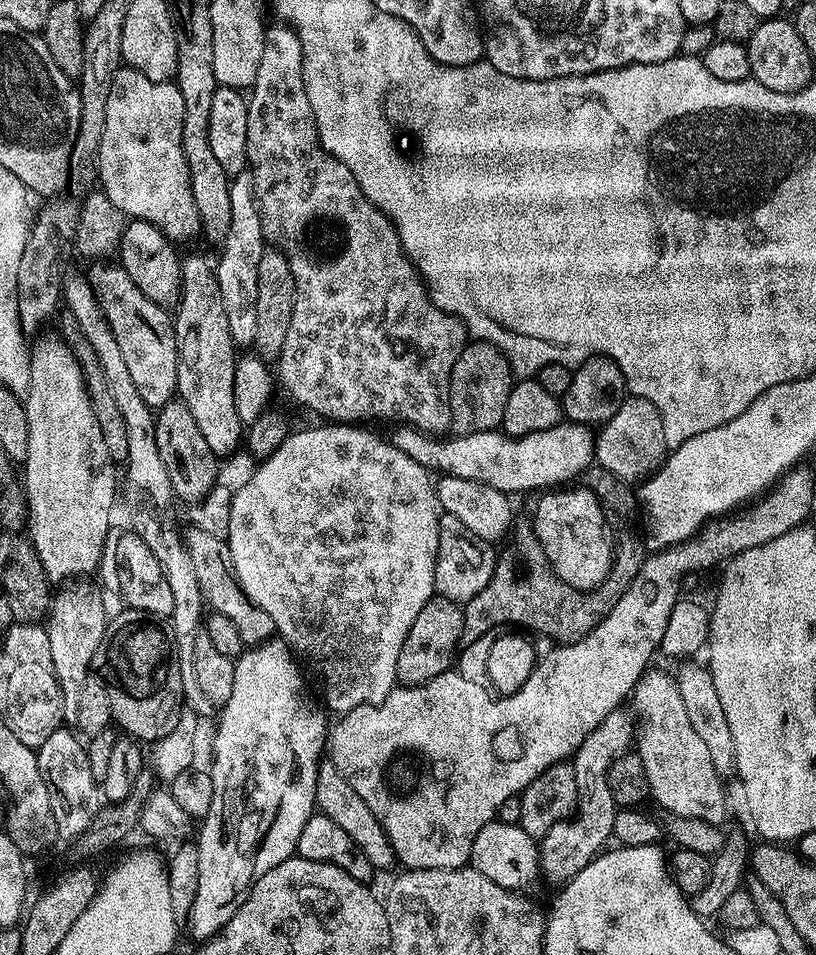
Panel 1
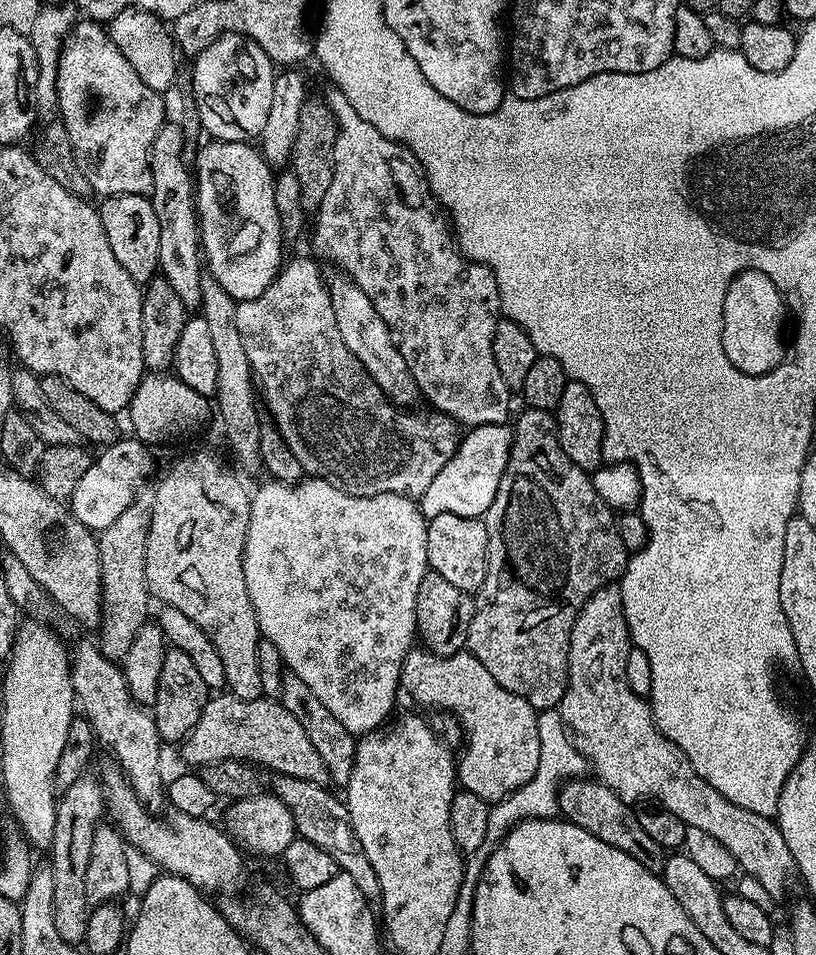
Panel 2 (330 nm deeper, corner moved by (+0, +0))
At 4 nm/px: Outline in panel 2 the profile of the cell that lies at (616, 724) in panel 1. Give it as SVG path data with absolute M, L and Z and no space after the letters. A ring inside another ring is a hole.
M619 583L603 584L590 599L584 603L582 610L576 615L576 621L570 634L568 647L568 685L564 696L560 699L558 709L568 735L571 736L574 747L590 762L595 779L599 780L618 798L635 805L642 800L658 800L666 806L666 810L674 810L678 818L689 828L697 828L710 838L718 838L730 854L734 854L737 869L745 876L758 878L762 886L769 891L776 901L783 901L792 879L797 879L798 873L794 854L790 854L790 846L786 846L786 838L782 838L780 828L769 817L759 816L750 810L738 807L730 802L714 786L702 779L694 770L686 754L667 735L656 729L654 709L645 697L639 696L631 689L630 682L624 673L626 658L630 649L630 637L626 626L626 614L622 610L622 594Z

